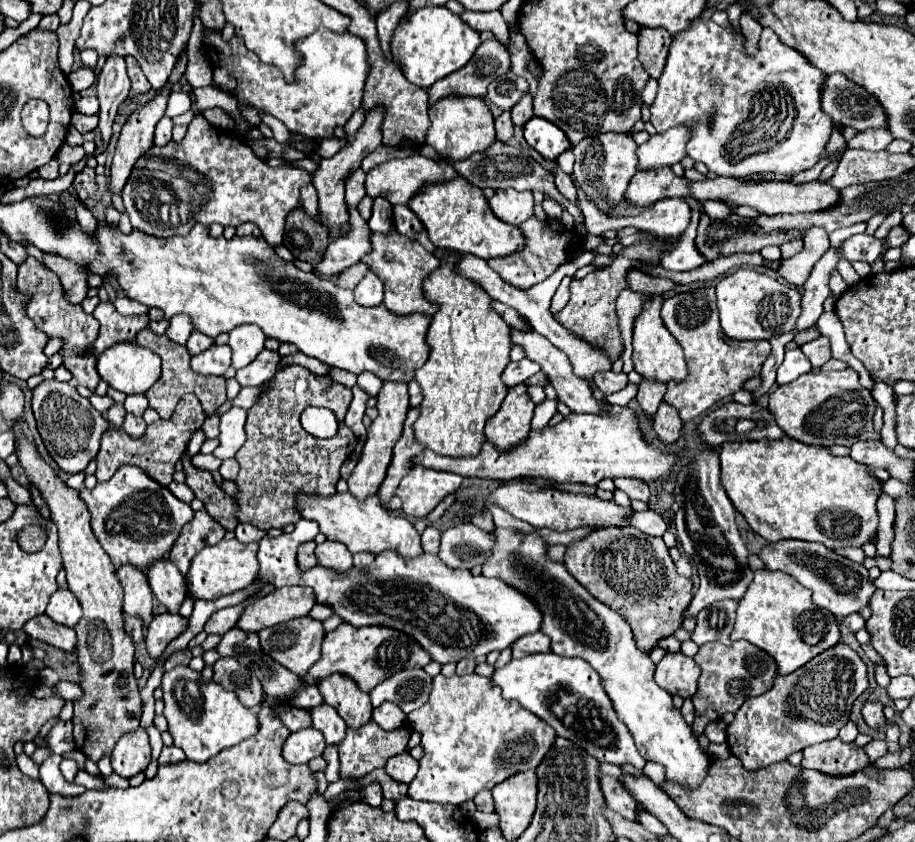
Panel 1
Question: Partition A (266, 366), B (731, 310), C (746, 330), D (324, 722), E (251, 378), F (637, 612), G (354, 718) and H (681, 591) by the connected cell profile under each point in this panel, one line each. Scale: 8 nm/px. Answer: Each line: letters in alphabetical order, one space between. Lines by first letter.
A E
B C
D
F H
G

